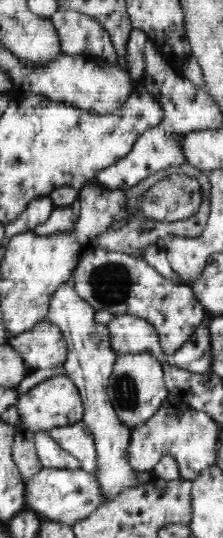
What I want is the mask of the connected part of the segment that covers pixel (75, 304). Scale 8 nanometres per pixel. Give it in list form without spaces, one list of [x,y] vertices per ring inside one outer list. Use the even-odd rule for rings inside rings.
[[[72,283],[57,286],[48,301],[47,319],[60,329],[68,347],[63,367],[65,375],[71,378],[82,397],[82,420],[94,437],[96,449],[96,469],[93,474],[99,487],[99,496],[103,497],[103,504],[107,504],[125,489],[140,487],[137,477],[142,471],[131,468],[127,451],[130,449],[132,428],[118,418],[108,396],[108,381],[117,355],[108,345],[106,325],[95,322],[95,313],[94,307],[75,291]]]

